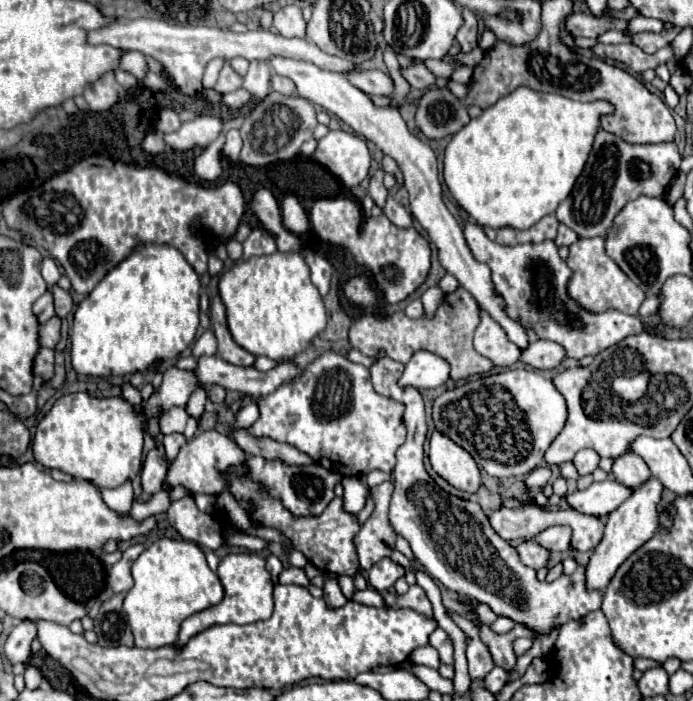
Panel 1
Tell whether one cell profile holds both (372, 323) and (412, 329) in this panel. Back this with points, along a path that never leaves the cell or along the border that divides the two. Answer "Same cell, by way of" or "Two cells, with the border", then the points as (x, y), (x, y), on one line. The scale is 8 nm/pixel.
Same cell, by way of (392, 330)

